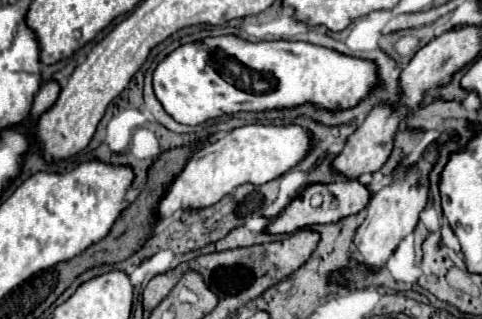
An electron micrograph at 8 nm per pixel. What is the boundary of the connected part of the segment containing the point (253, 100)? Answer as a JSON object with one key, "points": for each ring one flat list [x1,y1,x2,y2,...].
{"points":[[219,35,219,37,205,37,201,41,195,41,195,43,185,43,185,45,179,45,173,53,169,53,153,71,153,91,155,91,155,97,159,99,159,103,163,105,163,109,179,123,185,123,185,125,199,125,199,123,205,123,207,119,213,119,213,117,221,117,221,115,233,115,233,113,239,113,239,111,265,111,265,109,281,109,281,107,297,107,301,103,315,103,317,107,329,107,329,109,347,109,347,107,353,107,355,103,359,103,375,85,377,85,377,67,375,63,371,61,365,61,365,59,357,59,357,57,347,57,347,55,341,55,337,51,331,51,331,49,325,49,325,47,317,47,317,45,311,45,311,43,301,43,301,41,259,41,259,43,251,43,247,39,241,39,237,35]]}

